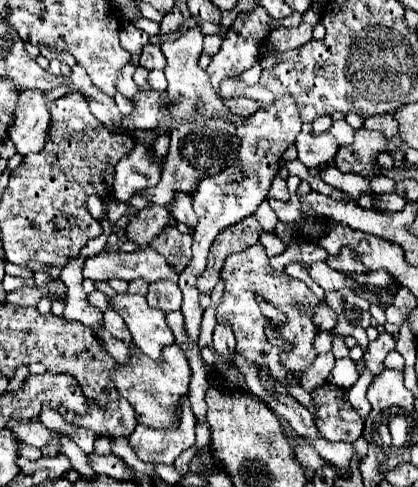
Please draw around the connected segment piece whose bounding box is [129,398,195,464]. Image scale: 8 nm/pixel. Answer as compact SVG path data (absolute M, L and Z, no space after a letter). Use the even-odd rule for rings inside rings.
M187 398L181 402L179 426L175 430L151 430L137 426L129 436L129 446L135 454L149 464L173 464L179 454L195 444L195 416Z

